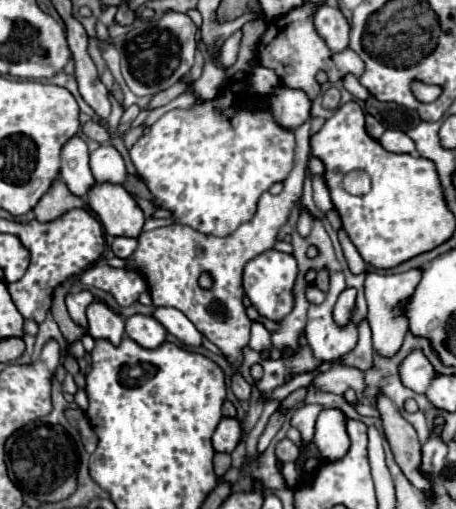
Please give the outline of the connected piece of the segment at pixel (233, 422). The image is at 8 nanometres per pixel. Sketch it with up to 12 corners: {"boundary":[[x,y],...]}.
{"boundary":[[222,417],[212,435],[216,451],[232,453],[242,435],[240,421]]}

